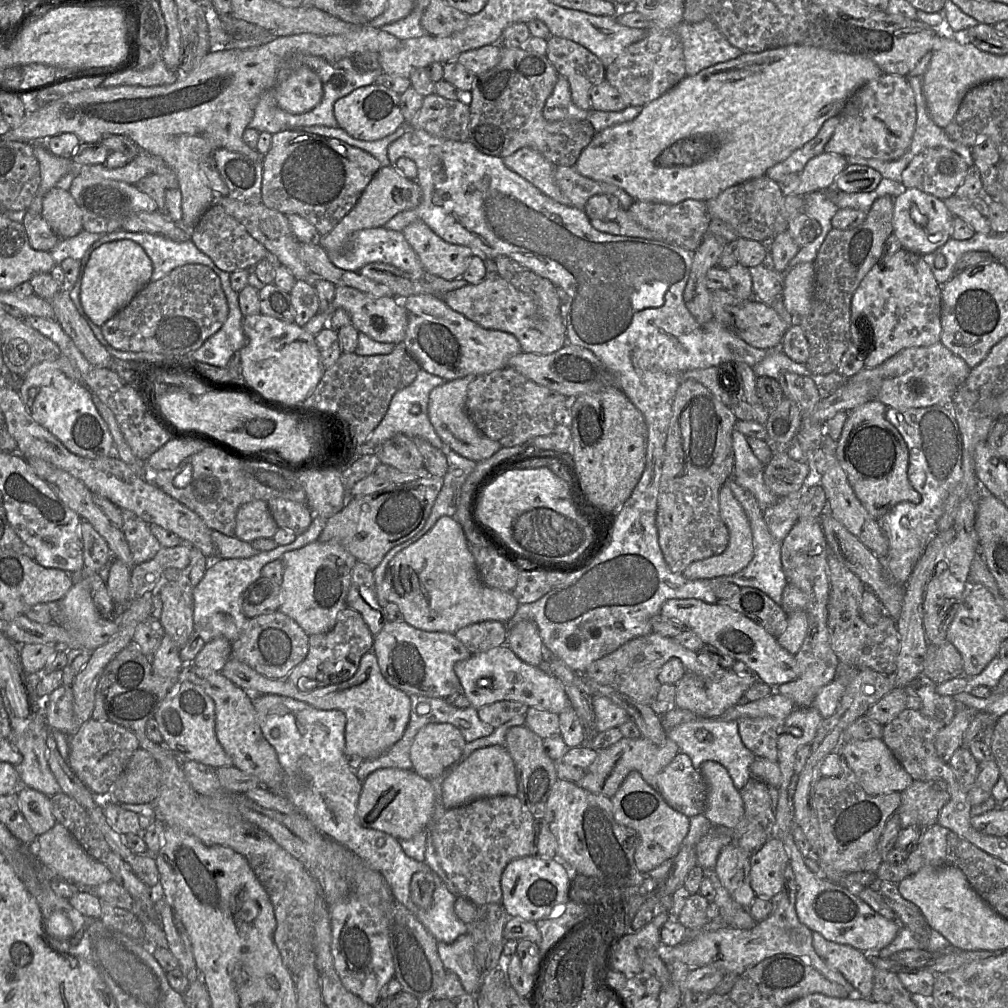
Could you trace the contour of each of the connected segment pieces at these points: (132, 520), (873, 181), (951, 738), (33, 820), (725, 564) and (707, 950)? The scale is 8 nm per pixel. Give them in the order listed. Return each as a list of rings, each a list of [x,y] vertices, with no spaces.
[[[121,509],[122,530],[133,556],[134,563],[151,560],[163,548],[150,529],[150,524],[128,509]]]
[[[847,164],[836,177],[834,187],[846,193],[866,193],[873,191],[881,179],[881,174],[873,168],[859,164]]]
[[[958,704],[953,720],[936,735],[937,756],[949,763],[954,752],[962,745],[964,734],[974,718],[973,709]]]
[[[22,782],[17,792],[19,807],[32,831],[38,837],[56,825],[57,821],[52,813],[49,796],[23,786]]]
[[[727,482],[719,491],[720,516],[729,532],[729,543],[723,553],[709,558],[692,562],[682,572],[689,580],[712,579],[721,576],[733,575],[744,569],[754,557],[754,542],[749,519],[738,500],[733,495]]]
[[[788,864],[784,872],[784,883],[778,907],[772,910],[767,919],[757,922],[752,929],[743,930],[725,926],[702,931],[676,946],[668,946],[660,942],[656,951],[668,969],[671,964],[682,962],[689,967],[689,971],[711,965],[724,971],[725,974],[732,972],[739,976],[766,958],[783,953],[792,954],[803,959],[831,982],[844,987],[850,996],[856,995],[853,985],[839,971],[827,965],[815,952],[812,944],[813,931],[800,922],[795,910],[796,892],[795,875]]]

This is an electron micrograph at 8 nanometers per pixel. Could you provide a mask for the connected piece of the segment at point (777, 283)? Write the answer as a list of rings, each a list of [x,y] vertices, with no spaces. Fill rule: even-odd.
[[[759,264],[748,268],[753,284],[754,299],[768,306],[782,296],[782,276],[770,265]]]

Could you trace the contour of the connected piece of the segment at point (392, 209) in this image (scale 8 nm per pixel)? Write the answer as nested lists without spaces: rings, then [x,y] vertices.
[[[395,165],[381,167],[354,207],[326,235],[321,237],[320,245],[328,252],[347,252],[351,249],[351,240],[355,232],[384,227],[384,225],[400,212],[415,208],[421,201],[422,192],[416,180],[405,177]]]

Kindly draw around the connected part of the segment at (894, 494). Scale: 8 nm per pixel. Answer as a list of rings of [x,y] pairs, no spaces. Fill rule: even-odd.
[[[873,399],[849,412],[836,456],[857,498],[875,519],[880,519],[900,502],[918,504],[921,494],[908,479],[909,450],[898,430],[887,421],[887,407]]]

